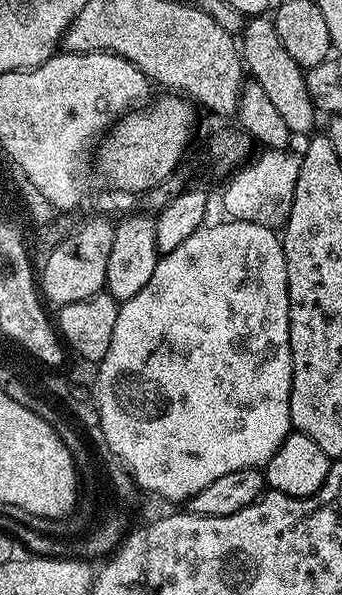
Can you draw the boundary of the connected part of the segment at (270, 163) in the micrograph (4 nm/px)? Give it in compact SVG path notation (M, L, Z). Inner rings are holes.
M288 149L283 151L261 150L260 156L257 154L243 167L232 172L230 178L225 182L229 183L224 187L224 211L228 219L241 219L258 225L266 225L273 229L283 228L288 221L288 214L292 208L292 198L296 192L296 182L300 172L301 156L299 154L291 155L290 152L291 150Z

